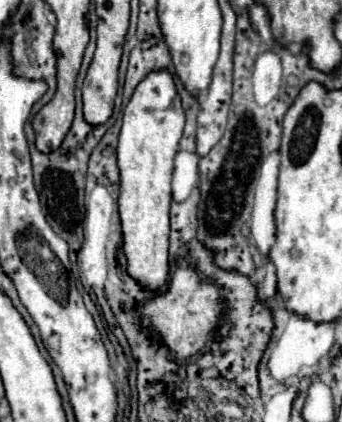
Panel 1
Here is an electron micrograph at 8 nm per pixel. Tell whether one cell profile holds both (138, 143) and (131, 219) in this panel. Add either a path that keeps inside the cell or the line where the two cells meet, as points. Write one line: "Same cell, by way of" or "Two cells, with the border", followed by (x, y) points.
Same cell, by way of (138, 157), (139, 212)

